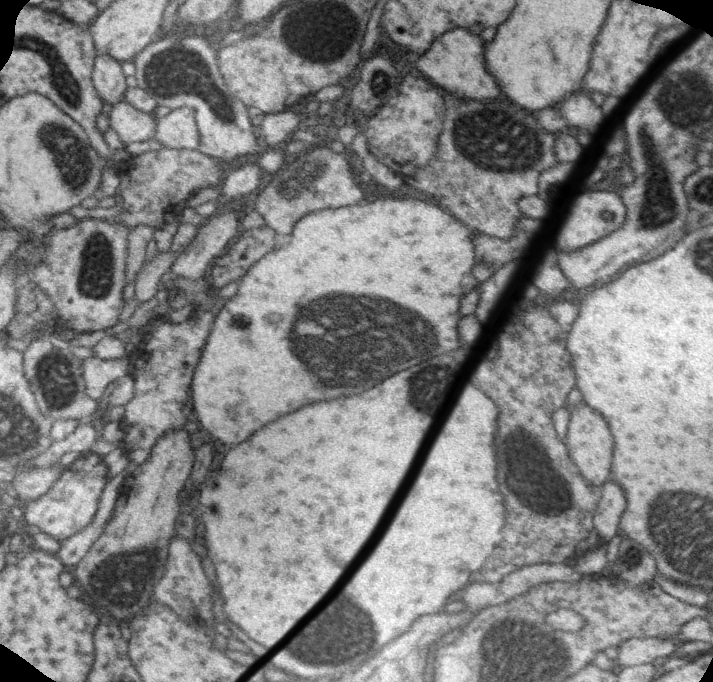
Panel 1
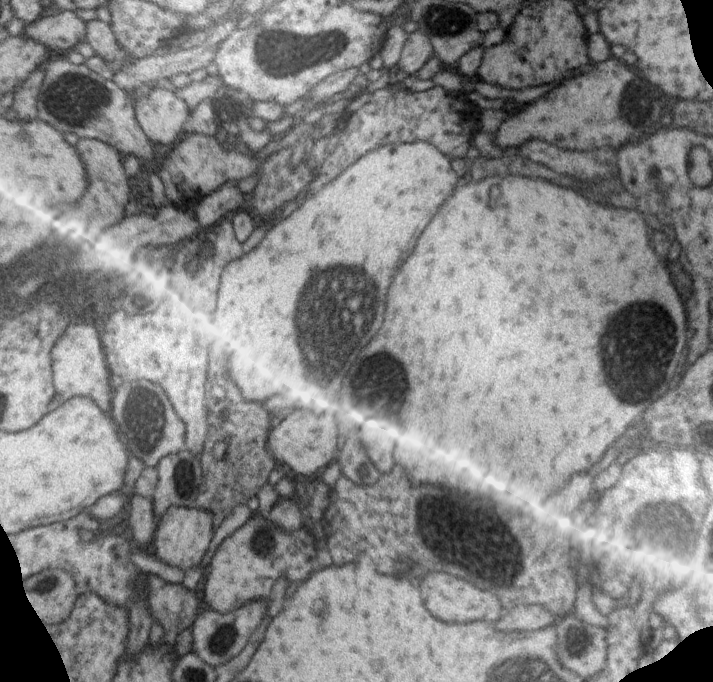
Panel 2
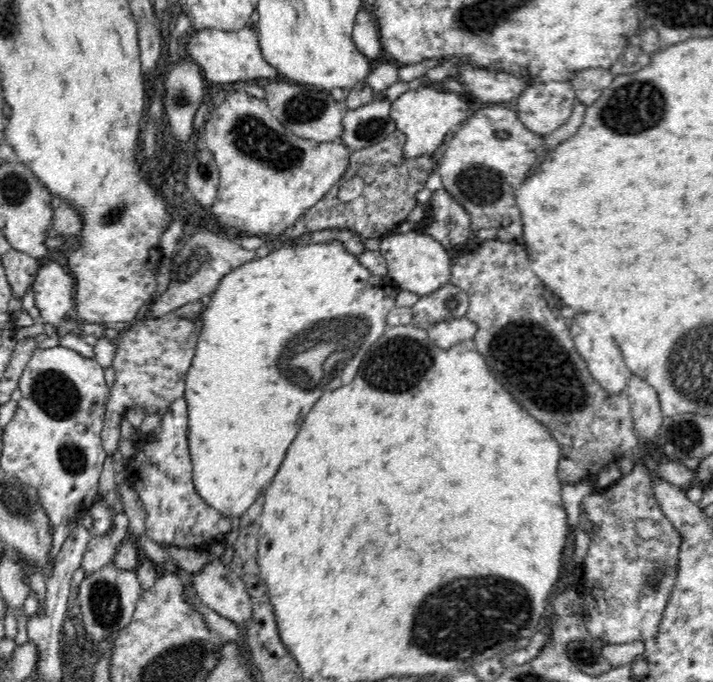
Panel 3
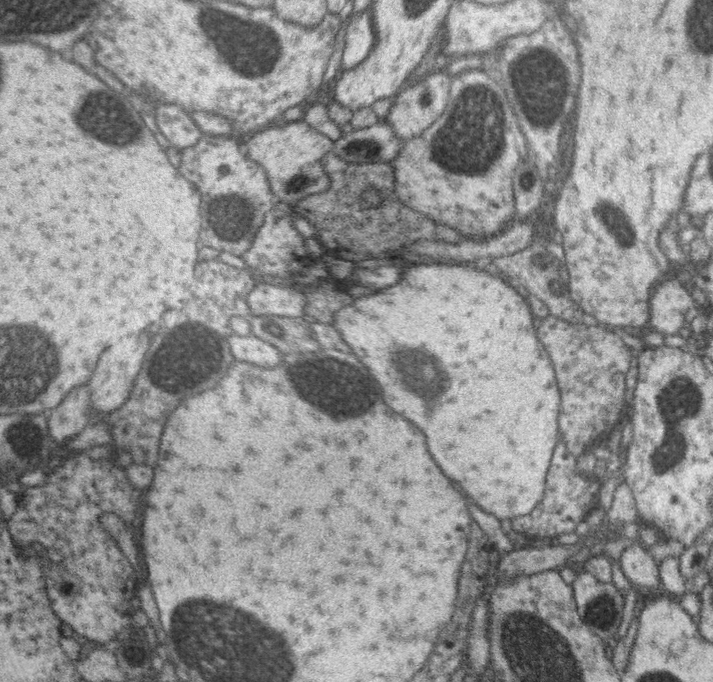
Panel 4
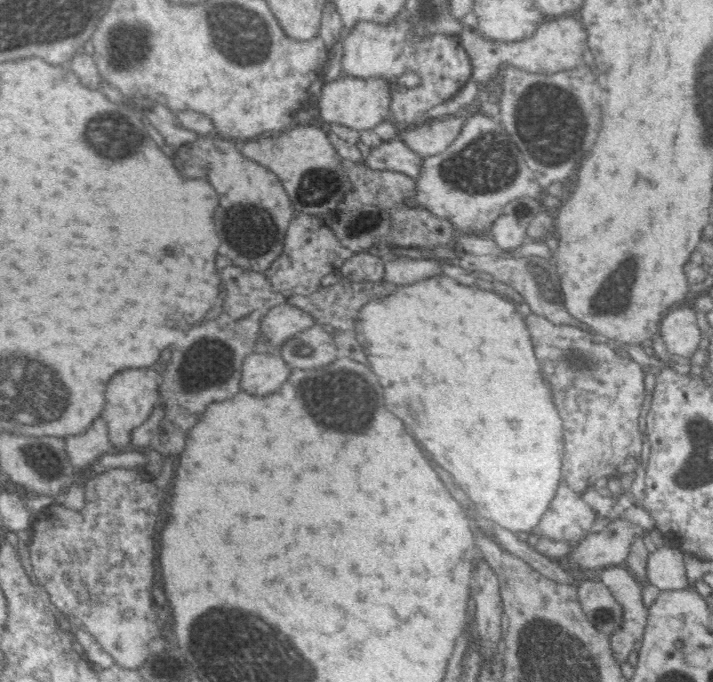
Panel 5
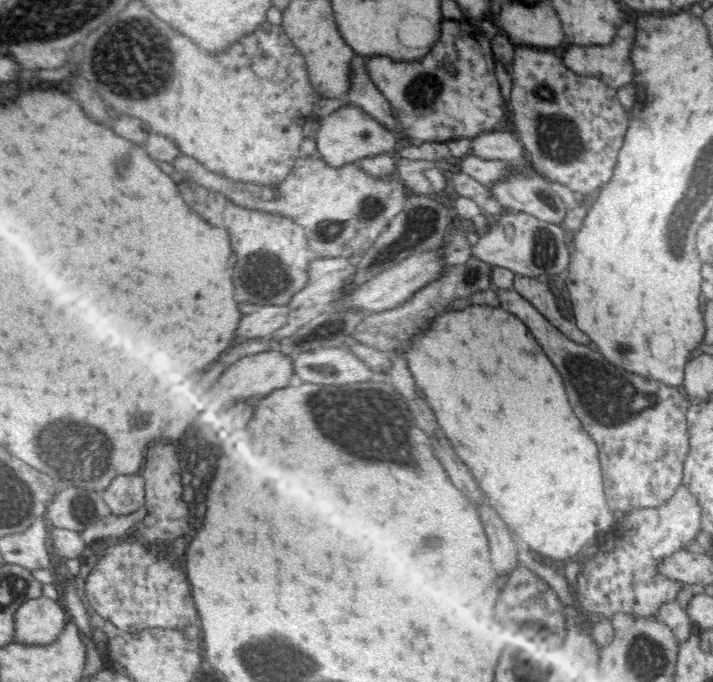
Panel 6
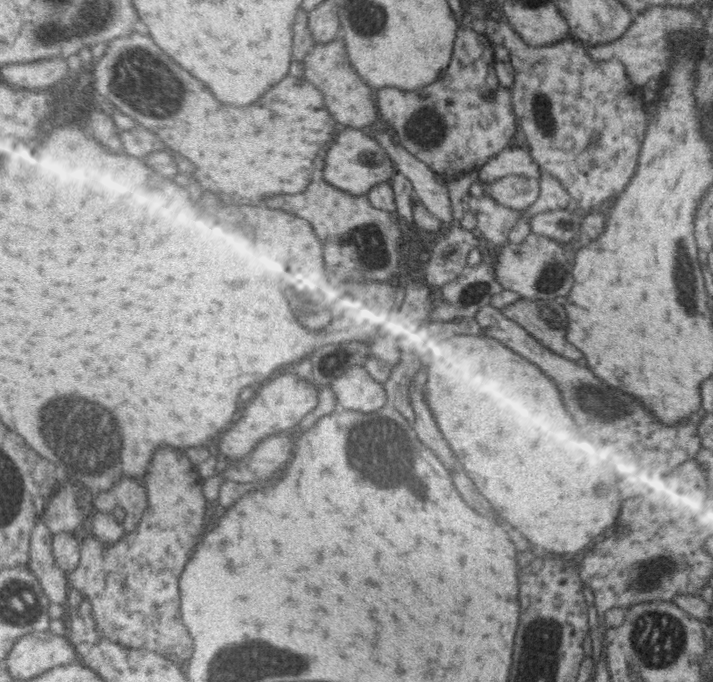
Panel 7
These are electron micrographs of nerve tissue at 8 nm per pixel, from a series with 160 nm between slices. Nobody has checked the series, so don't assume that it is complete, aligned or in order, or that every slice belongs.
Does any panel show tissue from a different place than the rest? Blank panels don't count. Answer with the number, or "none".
none

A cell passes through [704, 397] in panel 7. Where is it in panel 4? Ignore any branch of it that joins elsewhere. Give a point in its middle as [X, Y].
[669, 304]

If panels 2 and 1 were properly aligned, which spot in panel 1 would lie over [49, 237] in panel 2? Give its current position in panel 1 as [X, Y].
[313, 3]

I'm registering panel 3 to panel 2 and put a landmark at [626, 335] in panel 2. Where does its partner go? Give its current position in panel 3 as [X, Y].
[455, 596]

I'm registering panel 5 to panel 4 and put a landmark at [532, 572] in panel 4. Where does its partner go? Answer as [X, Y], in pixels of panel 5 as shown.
[528, 575]

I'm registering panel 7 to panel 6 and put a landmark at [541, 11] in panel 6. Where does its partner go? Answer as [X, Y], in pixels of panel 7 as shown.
[537, 1]

